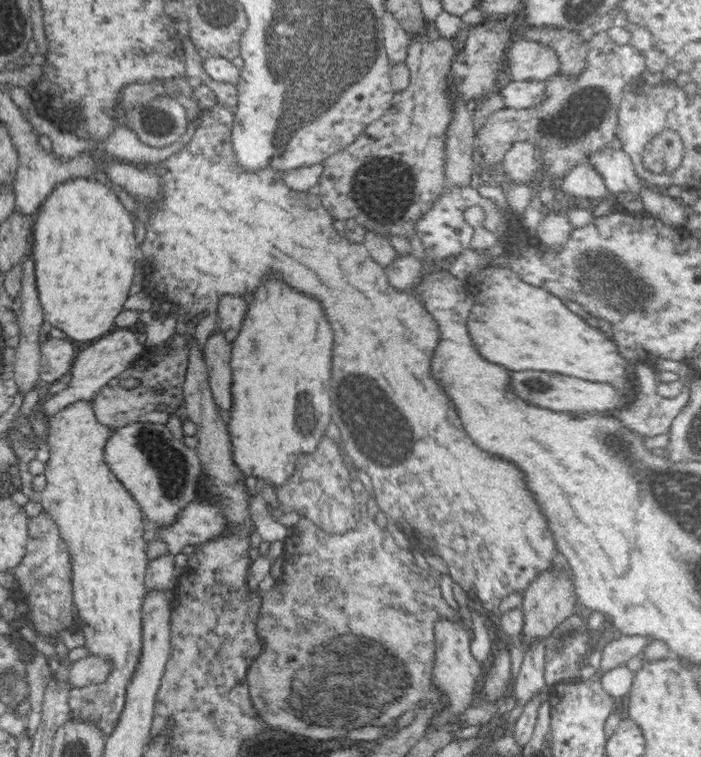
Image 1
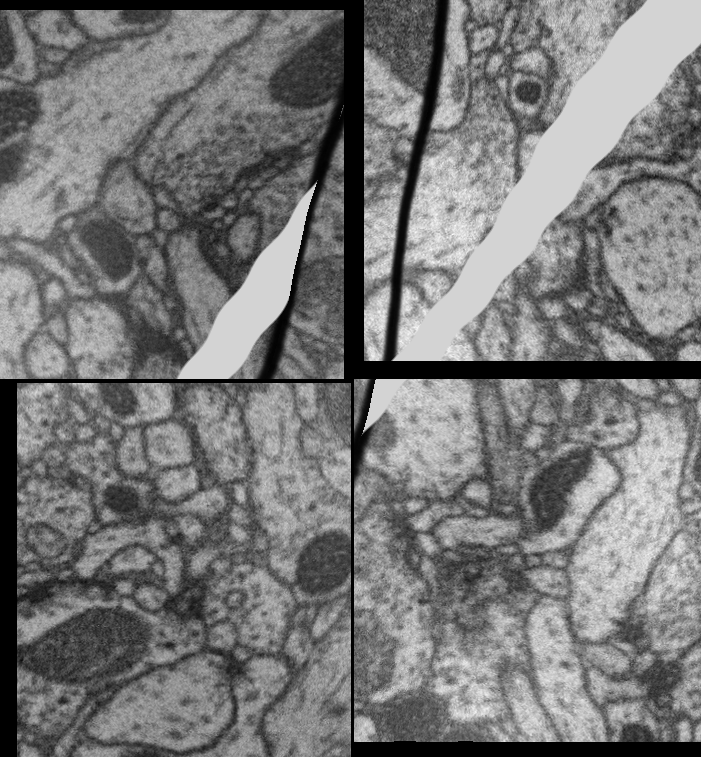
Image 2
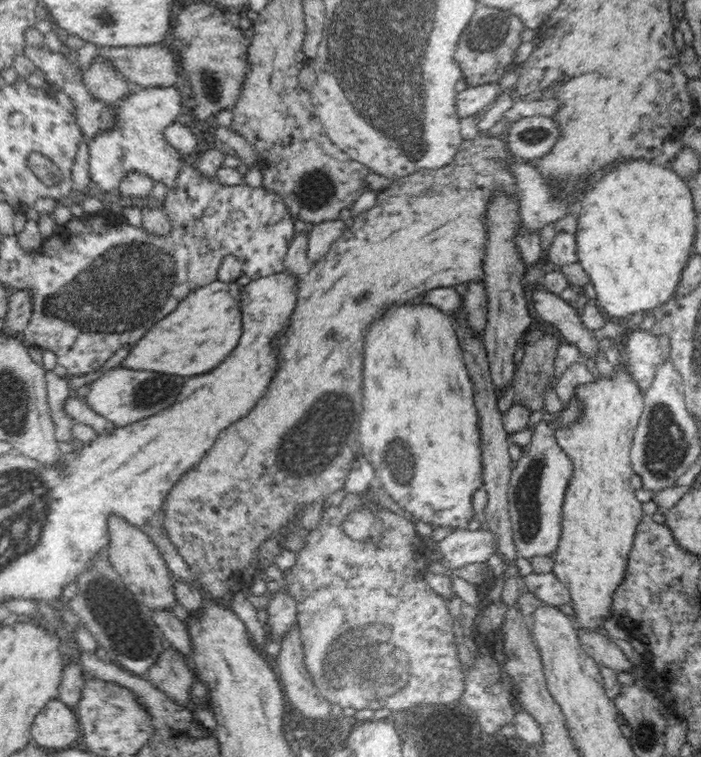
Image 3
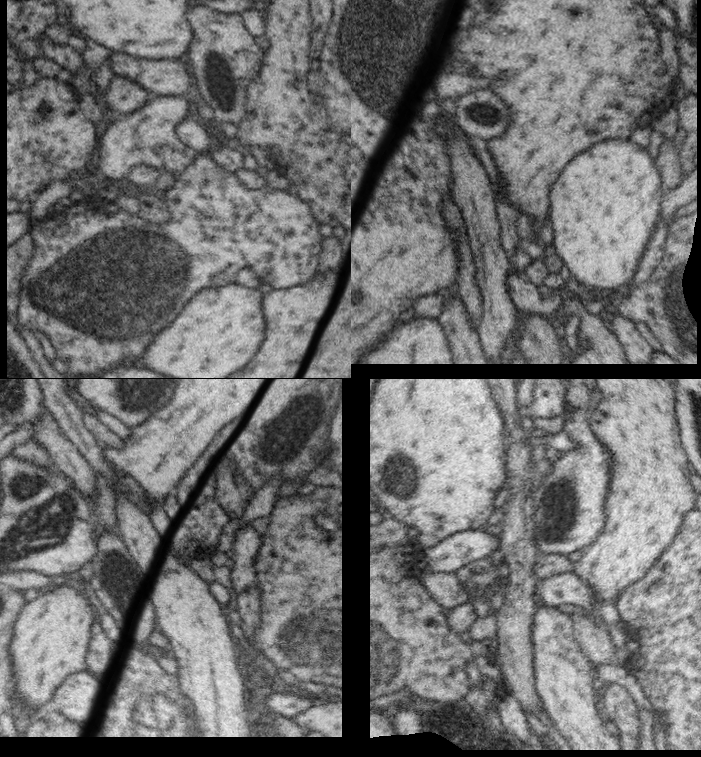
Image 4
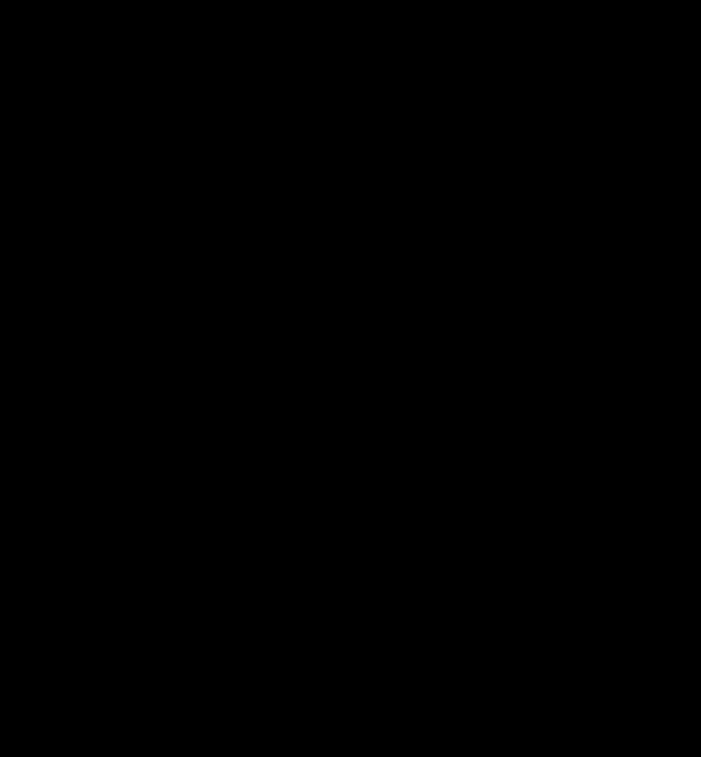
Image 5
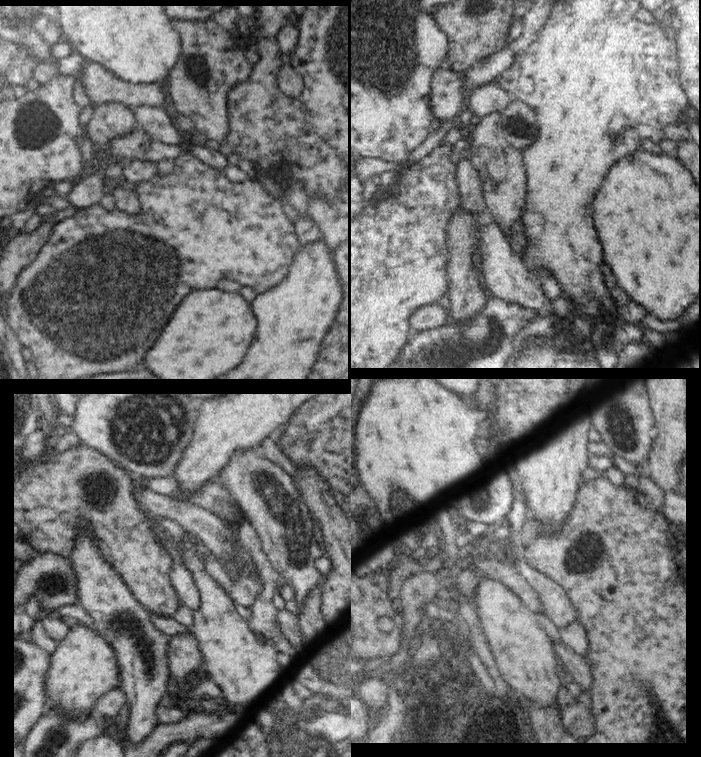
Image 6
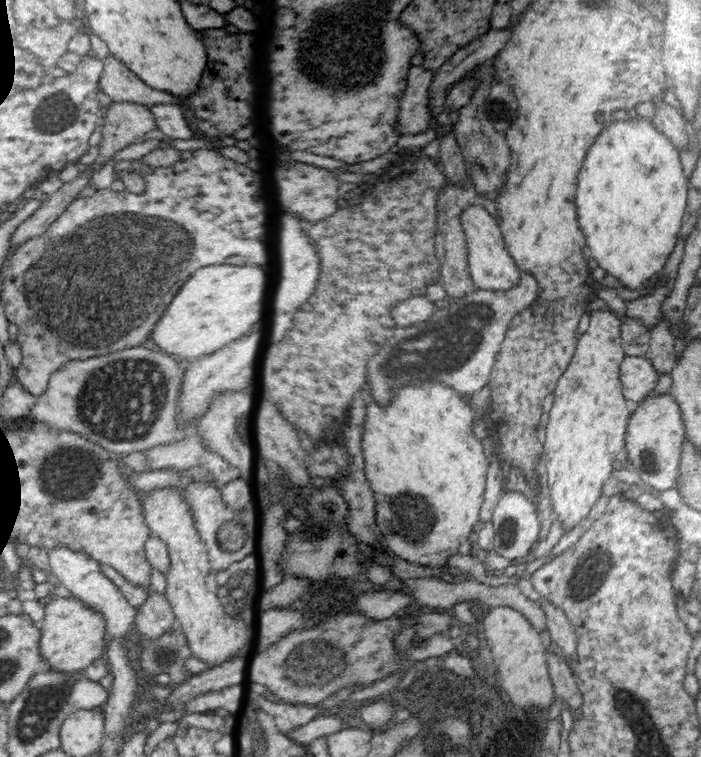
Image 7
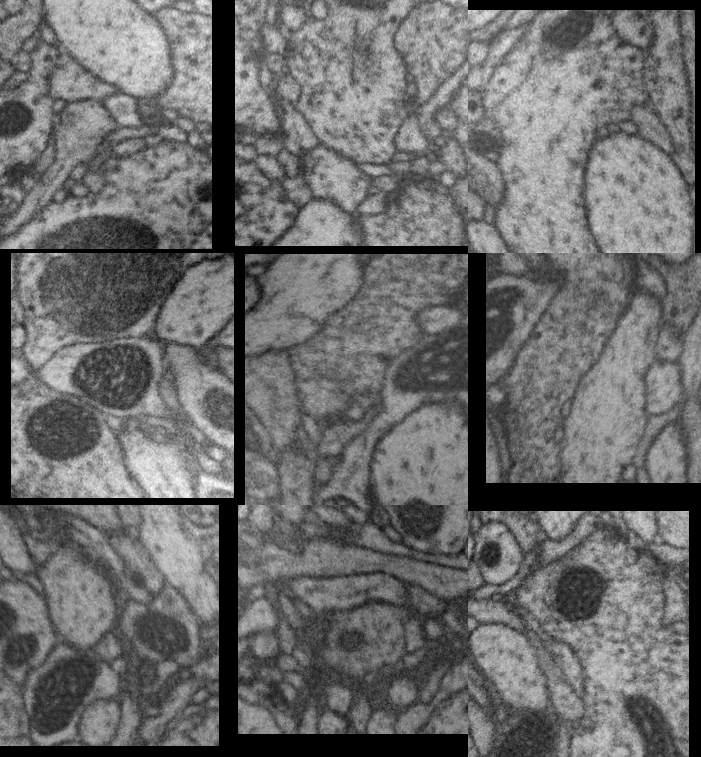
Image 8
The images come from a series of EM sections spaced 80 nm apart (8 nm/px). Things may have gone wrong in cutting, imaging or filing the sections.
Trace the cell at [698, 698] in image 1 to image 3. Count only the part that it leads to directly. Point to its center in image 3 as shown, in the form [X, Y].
[24, 671]

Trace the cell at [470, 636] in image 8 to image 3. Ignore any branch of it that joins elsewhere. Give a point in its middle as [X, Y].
[573, 678]

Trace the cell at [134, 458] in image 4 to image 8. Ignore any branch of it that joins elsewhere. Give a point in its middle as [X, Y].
[309, 282]

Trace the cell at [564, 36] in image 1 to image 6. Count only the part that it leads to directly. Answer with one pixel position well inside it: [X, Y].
[109, 121]

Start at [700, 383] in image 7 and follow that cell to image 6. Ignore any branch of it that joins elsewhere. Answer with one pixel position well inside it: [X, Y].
[668, 390]

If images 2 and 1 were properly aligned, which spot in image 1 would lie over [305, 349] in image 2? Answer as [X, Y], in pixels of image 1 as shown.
[398, 736]

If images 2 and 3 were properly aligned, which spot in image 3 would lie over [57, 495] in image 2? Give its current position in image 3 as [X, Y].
[36, 111]

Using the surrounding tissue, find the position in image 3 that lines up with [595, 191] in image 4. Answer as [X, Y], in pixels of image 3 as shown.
[629, 205]

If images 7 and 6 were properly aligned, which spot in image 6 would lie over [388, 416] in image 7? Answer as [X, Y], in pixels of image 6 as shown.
[379, 422]

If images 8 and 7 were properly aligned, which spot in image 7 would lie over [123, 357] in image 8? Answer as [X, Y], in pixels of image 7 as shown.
[126, 374]

